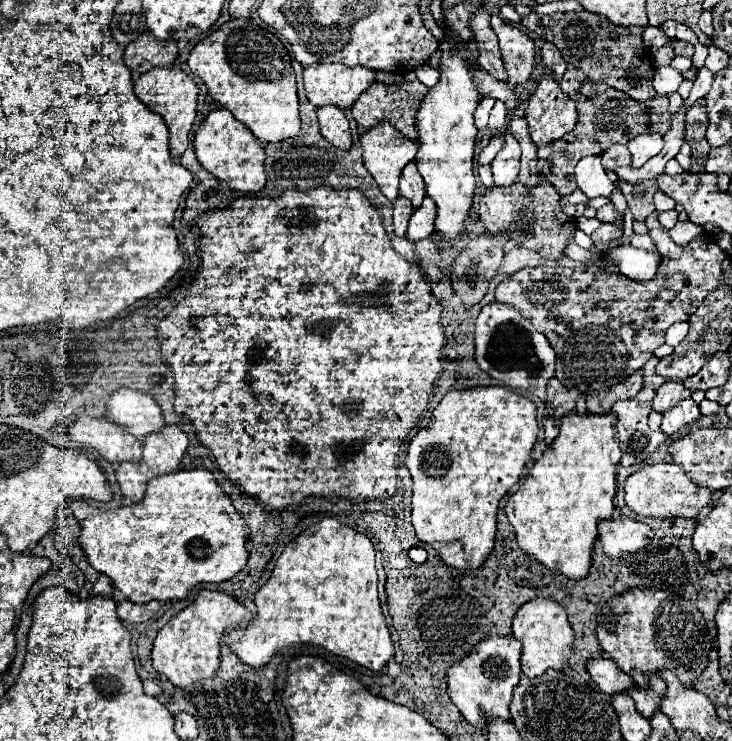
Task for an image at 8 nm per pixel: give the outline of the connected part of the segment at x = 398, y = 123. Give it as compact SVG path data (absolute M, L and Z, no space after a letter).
M405 74L403 76L403 84L401 86L385 86L381 82L373 82L359 98L357 102L351 106L351 114L357 120L359 126L363 128L371 128L381 120L387 120L391 126L395 126L399 132L403 132L407 138L417 140L417 128L415 128L415 114L417 108L423 100L423 96L427 94L427 86L423 86L415 76Z

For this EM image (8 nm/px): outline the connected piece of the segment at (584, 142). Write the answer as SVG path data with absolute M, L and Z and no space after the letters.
M569 68L563 74L563 80L559 86L571 100L575 100L577 112L579 112L579 122L567 136L563 136L561 140L551 144L549 158L541 162L541 174L545 176L545 180L549 180L555 186L555 190L561 196L567 196L569 192L577 189L573 168L583 156L603 154L613 144L627 144L629 140L633 140L639 134L647 134L647 132L665 134L669 128L671 116L667 110L669 108L667 96L657 94L655 98L647 100L645 112L643 112L641 104L635 102L631 96L627 96L625 92L619 92L607 84L591 82L585 76L585 72L579 68Z

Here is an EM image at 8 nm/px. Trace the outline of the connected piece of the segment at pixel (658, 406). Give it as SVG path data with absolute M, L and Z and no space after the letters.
M667 380L659 390L657 390L657 396L653 400L653 410L655 412L665 412L669 410L671 406L675 406L679 400L683 398L691 398L691 390L687 390L683 386L683 382L673 382L673 380Z

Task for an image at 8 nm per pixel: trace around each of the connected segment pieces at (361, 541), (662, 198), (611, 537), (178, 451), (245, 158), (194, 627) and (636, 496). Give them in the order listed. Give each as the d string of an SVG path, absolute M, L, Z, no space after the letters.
M335 518L323 520L307 526L299 536L289 542L279 556L269 580L255 594L257 620L247 628L231 632L225 644L241 658L243 664L251 668L265 666L271 656L283 648L295 644L317 644L327 648L337 656L345 656L369 670L381 670L389 658L393 658L393 642L389 628L385 624L381 604L377 598L377 572L375 572L375 550L371 540L341 524Z
M657 190L657 192L655 192L655 208L657 208L657 212L673 210L673 208L675 208L675 200L671 200L665 192Z
M621 516L619 520L599 520L597 530L603 542L603 552L611 558L623 558L631 552L637 552L653 538L653 530L645 522L629 516Z
M165 426L163 430L159 430L157 434L153 432L151 436L145 438L143 442L143 458L139 462L121 462L117 464L115 476L117 482L121 486L121 492L125 498L129 498L131 502L141 502L143 494L145 494L145 484L149 478L155 476L163 476L163 474L173 474L179 470L179 462L187 450L187 434L183 430L179 430L177 426Z
M217 108L209 112L209 116L201 122L195 140L195 154L197 160L205 170L209 170L215 178L229 184L231 190L243 192L243 194L255 194L265 186L265 152L261 142L243 126L243 122L235 120L235 116L225 110Z
M199 590L195 600L175 614L153 640L151 660L159 674L165 674L169 682L185 688L197 680L209 678L219 668L219 638L227 626L244 626L251 621L251 612L225 592Z
M653 464L645 466L639 472L631 474L625 480L625 502L627 506L633 506L633 512L639 512L643 516L659 516L659 518L671 518L671 516L697 516L703 506L711 504L713 492L709 488L701 488L693 484L681 468L675 464Z

